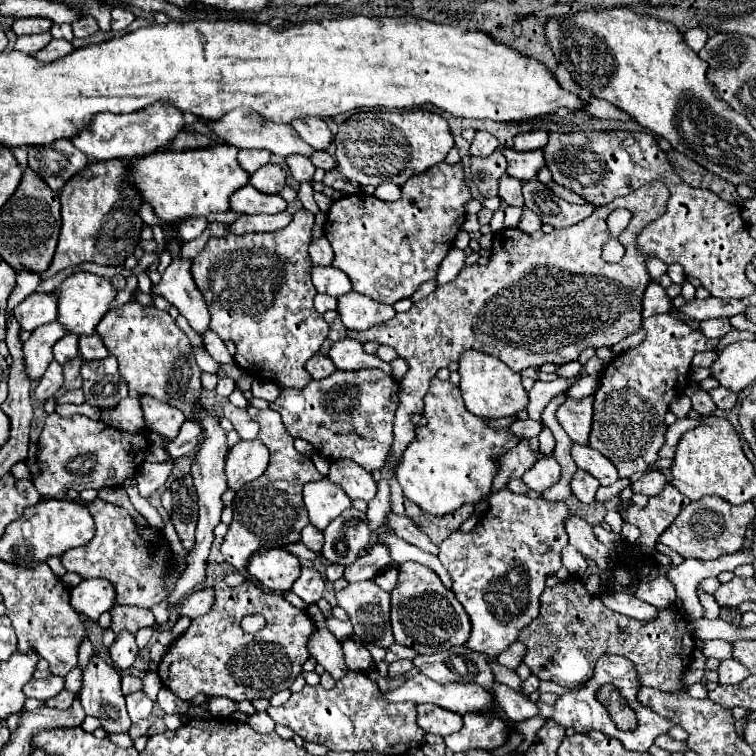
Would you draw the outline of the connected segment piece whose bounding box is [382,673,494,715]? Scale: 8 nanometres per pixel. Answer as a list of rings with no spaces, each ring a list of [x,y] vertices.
[[[418,673],[414,677],[408,677],[400,687],[382,691],[384,701],[390,703],[432,703],[440,705],[442,709],[454,711],[454,713],[472,713],[482,709],[492,709],[492,693],[484,691],[480,685],[474,683],[436,683],[430,681],[426,675]]]

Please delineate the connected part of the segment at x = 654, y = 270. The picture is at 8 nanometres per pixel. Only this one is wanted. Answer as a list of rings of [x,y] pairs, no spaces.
[[[648,259],[648,261],[646,261],[646,269],[648,269],[652,281],[658,283],[660,277],[666,273],[666,263],[662,263],[660,259]]]

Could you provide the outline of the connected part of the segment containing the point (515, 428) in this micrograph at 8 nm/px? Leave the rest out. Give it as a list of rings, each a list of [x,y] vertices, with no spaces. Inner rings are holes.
[[[526,419],[526,421],[514,421],[512,425],[510,425],[510,429],[512,429],[512,433],[516,435],[516,437],[538,437],[538,433],[544,429],[544,425],[542,425],[542,421],[534,421],[534,419]]]

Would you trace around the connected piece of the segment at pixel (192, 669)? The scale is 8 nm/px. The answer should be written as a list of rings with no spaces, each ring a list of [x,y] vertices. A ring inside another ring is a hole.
[[[218,581],[214,585],[214,605],[210,607],[210,613],[192,619],[190,627],[186,633],[182,633],[178,639],[172,641],[168,647],[166,655],[162,657],[158,665],[158,675],[176,697],[190,701],[198,693],[208,693],[208,695],[218,695],[218,697],[228,697],[232,701],[252,701],[266,697],[270,699],[274,693],[282,689],[290,689],[294,679],[302,673],[302,665],[310,657],[306,643],[314,635],[314,621],[310,615],[302,609],[296,609],[280,593],[264,591],[252,581],[244,581],[240,587],[228,587],[224,581]],[[252,613],[262,613],[266,619],[266,625],[258,633],[244,633],[240,629],[240,621],[244,615]]]

